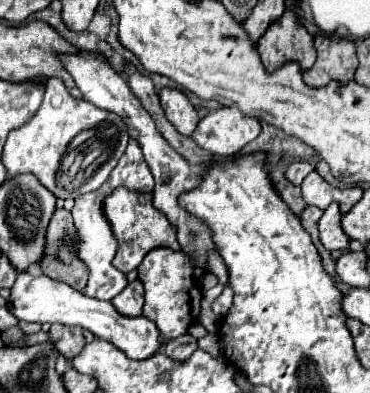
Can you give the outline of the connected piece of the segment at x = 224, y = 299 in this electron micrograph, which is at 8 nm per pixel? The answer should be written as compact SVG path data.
M225 287L224 291L217 297L216 301L212 303L212 311L218 315L218 317L224 317L226 313L222 313L222 311L226 311L226 309L230 309L233 303L234 292L230 287Z

